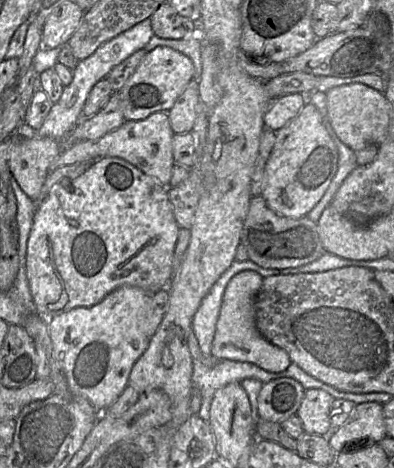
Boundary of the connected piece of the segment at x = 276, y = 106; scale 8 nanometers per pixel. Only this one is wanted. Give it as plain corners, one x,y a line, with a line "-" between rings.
293,93
275,98
264,114
264,125
277,131
295,118
308,101
304,94

